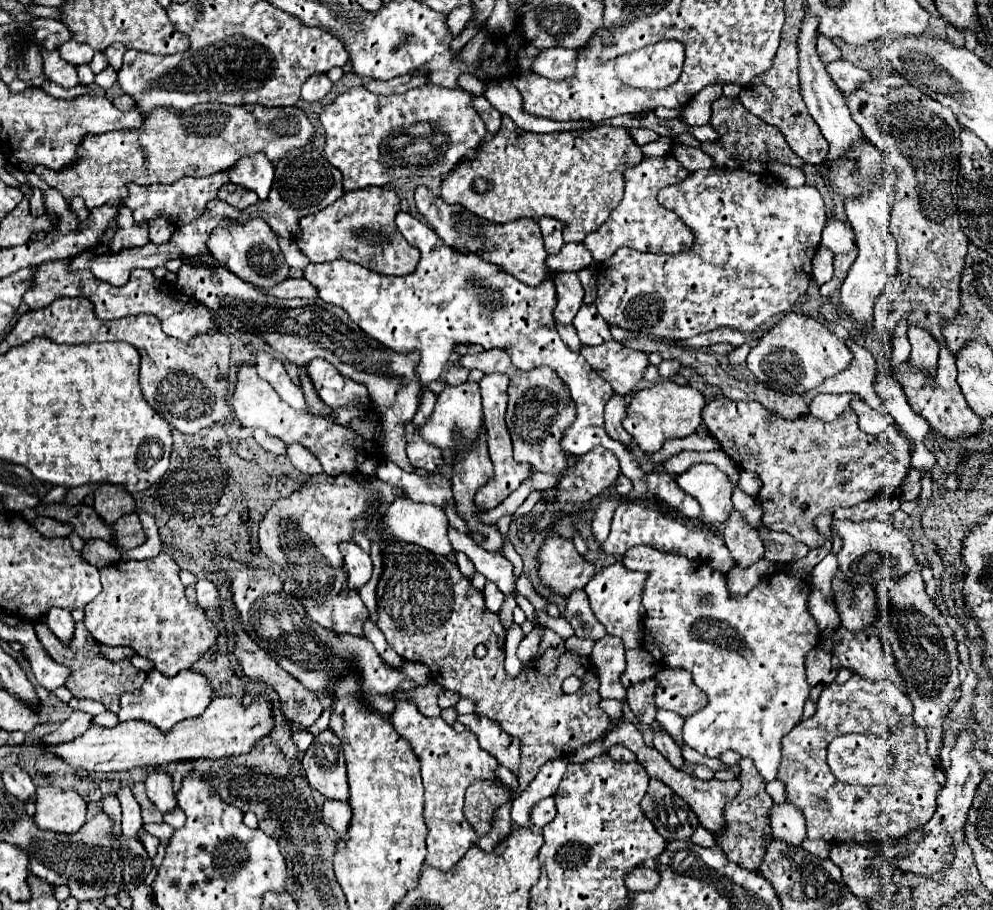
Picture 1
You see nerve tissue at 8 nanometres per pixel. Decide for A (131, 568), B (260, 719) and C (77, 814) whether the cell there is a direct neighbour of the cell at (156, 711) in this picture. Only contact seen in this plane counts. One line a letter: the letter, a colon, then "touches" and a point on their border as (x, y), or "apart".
A: touches (170, 675)
B: touches (174, 725)
C: apart

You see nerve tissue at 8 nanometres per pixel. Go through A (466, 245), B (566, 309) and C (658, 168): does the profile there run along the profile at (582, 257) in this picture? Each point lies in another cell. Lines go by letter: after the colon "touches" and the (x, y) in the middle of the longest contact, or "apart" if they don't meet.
A: touches (547, 266)
B: touches (566, 271)
C: touches (589, 252)

